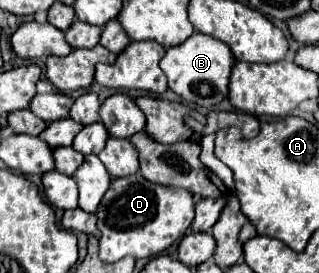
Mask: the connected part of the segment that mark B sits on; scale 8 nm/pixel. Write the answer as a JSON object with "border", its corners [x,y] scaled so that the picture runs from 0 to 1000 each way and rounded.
{"border":[[[627,117],[602,125],[602,139],[577,154],[577,168],[545,168],[539,183],[520,183],[520,205],[502,227],[502,249],[527,286],[527,322],[545,330],[577,374],[621,381],[639,396],[690,381],[702,359],[715,359],[727,242],[734,242],[727,183],[715,183],[702,154]]]}

